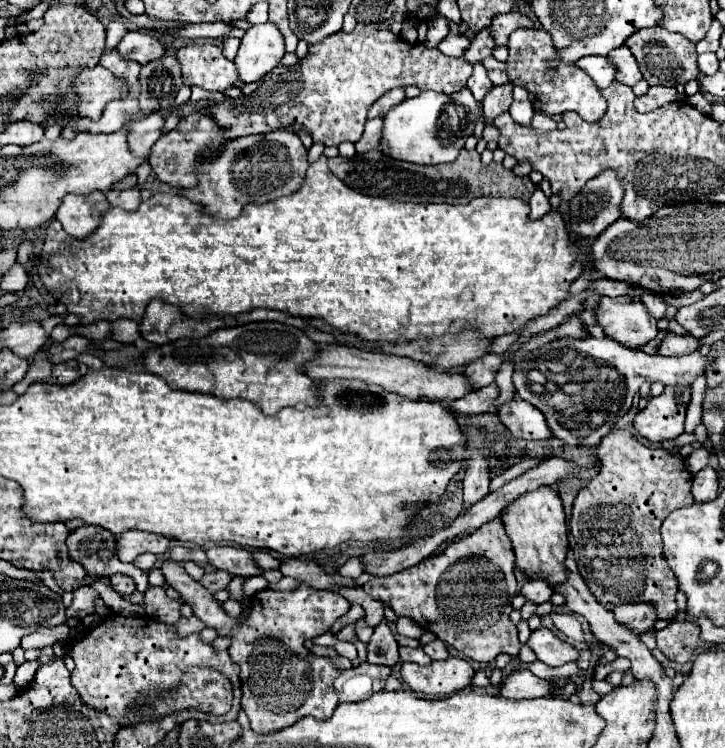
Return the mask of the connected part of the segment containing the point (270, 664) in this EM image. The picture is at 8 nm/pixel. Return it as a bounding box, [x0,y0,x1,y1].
[161,560,351,732]

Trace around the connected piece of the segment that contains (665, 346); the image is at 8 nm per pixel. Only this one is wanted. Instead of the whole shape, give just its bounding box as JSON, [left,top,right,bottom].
[659,334,699,356]

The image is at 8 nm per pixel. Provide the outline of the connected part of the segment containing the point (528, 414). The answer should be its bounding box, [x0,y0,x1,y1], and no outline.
[497,398,551,440]

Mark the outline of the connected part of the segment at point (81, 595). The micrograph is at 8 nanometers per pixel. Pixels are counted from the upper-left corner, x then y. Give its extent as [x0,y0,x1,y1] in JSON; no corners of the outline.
[67,586,99,616]

